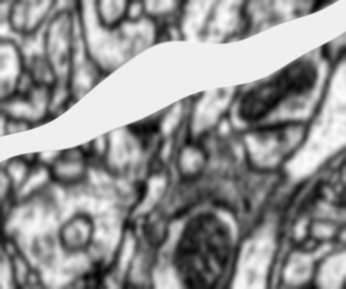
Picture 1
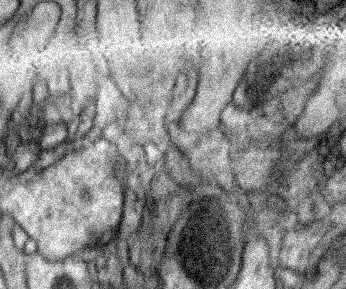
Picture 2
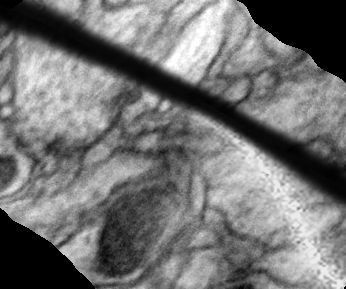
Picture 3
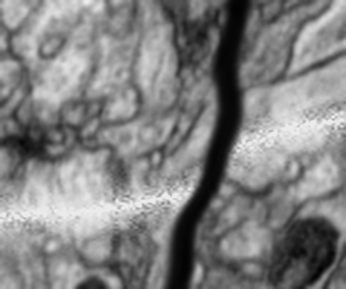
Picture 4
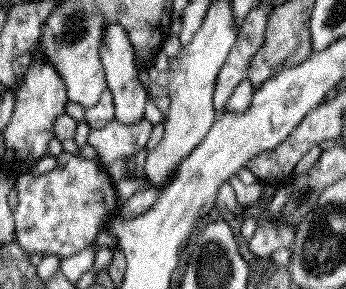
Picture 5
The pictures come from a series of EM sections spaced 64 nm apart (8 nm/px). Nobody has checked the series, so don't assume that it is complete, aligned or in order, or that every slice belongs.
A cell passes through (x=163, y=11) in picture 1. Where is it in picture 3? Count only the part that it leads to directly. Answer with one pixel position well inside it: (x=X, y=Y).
(x=239, y=90)

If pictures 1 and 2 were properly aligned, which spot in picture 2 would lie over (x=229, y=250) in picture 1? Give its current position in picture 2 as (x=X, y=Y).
(x=237, y=241)

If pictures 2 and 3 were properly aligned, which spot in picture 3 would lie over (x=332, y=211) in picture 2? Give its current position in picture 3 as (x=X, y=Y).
(x=258, y=276)

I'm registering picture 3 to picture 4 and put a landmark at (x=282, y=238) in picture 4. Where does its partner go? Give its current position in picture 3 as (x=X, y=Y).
(x=220, y=282)

